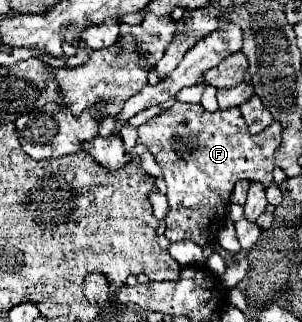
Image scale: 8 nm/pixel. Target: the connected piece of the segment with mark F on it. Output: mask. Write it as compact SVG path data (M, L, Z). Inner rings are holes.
M175 102L169 110L161 112L159 116L147 120L137 128L137 142L147 146L147 150L155 156L157 164L163 170L163 178L167 182L167 200L169 200L169 212L167 212L167 230L165 238L173 244L179 240L191 240L199 246L213 246L213 252L223 256L227 264L235 260L231 252L223 250L217 242L217 230L223 226L227 218L227 206L229 196L233 192L233 186L237 180L249 180L249 182L261 182L265 188L273 182L273 152L281 144L281 124L273 122L271 126L263 128L259 134L249 134L247 124L239 112L239 108L227 108L217 112L203 110L201 104L183 104Z

